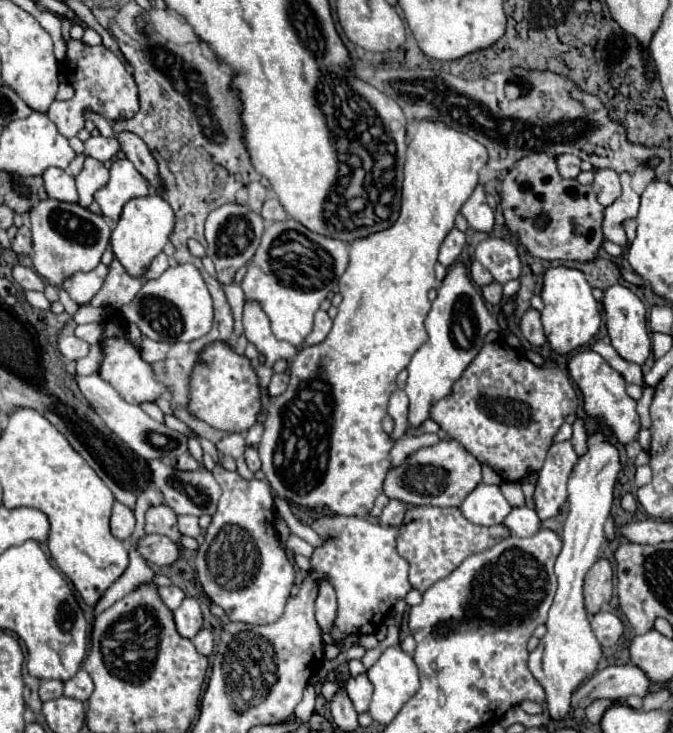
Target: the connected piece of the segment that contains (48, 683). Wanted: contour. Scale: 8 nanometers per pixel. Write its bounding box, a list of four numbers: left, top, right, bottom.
[39,679,63,701]

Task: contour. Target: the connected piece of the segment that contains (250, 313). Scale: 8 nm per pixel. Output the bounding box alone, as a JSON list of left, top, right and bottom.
[243,301,299,367]

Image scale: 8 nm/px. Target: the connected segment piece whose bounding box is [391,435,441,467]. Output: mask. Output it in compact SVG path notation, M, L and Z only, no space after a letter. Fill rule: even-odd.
M403 435L403 437L395 443L395 447L393 447L393 451L391 451L391 463L393 463L393 467L395 467L395 465L401 465L401 463L405 461L405 457L411 455L411 453L415 453L417 449L435 445L435 443L439 443L439 441L441 441L441 439L439 439L437 435L419 435L419 437L407 437L407 435Z

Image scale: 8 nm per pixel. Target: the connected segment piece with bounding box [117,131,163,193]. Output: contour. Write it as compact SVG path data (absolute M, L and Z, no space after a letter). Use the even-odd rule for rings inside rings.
M129 131L119 133L117 141L119 141L121 151L127 155L127 159L135 165L135 169L145 175L145 179L149 181L149 185L153 187L153 191L161 193L163 187L161 187L159 177L157 177L157 163L153 159L149 147L145 145L145 141L139 135L129 133Z

